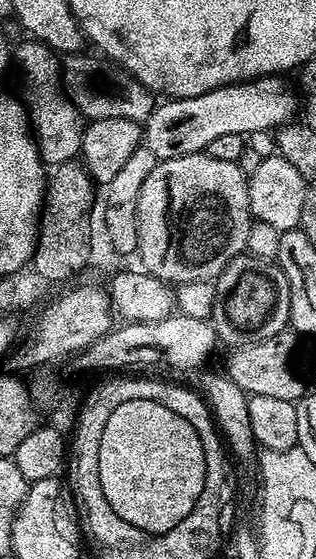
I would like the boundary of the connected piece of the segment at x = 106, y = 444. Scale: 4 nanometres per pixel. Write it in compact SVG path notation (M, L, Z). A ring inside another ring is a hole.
M148 401L125 402L112 412L100 441L100 486L104 488L112 510L139 533L161 534L184 522L184 518L192 514L192 508L204 490L204 478L205 462L200 438L179 415Z

